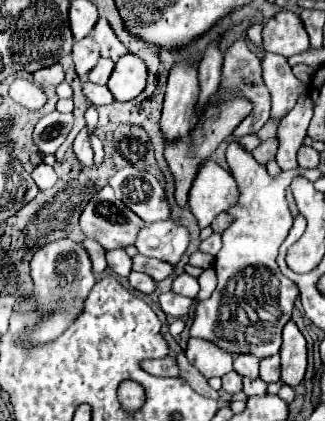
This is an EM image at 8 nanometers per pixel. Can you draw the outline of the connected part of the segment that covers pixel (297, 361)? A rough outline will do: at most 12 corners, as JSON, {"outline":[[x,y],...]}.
{"outline":[[293,321],[283,329],[281,381],[297,387],[307,369],[305,337]]}

